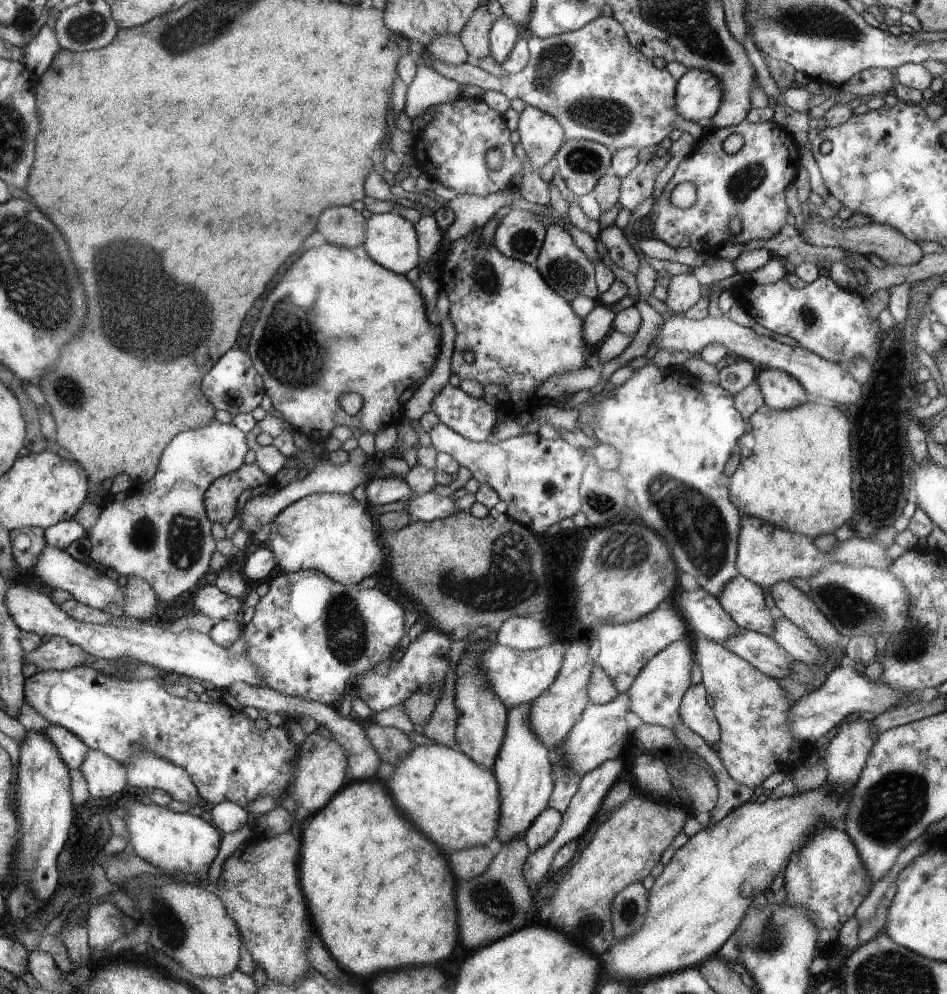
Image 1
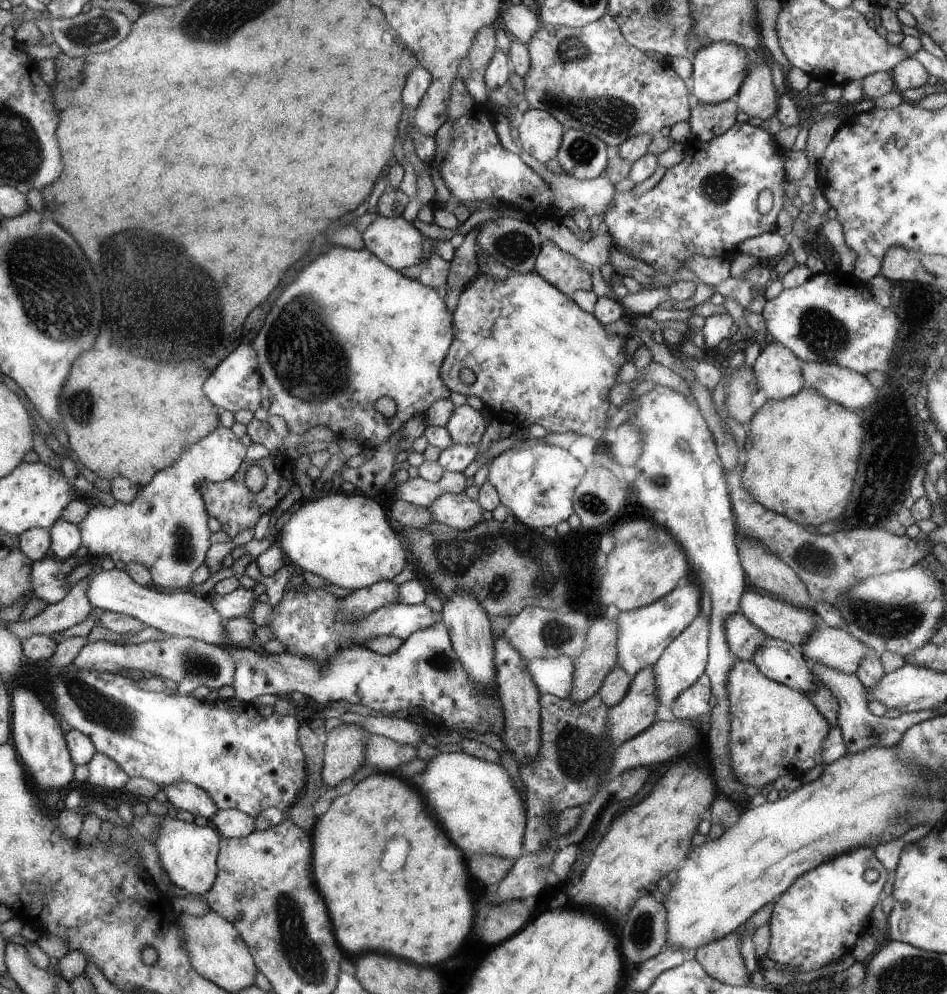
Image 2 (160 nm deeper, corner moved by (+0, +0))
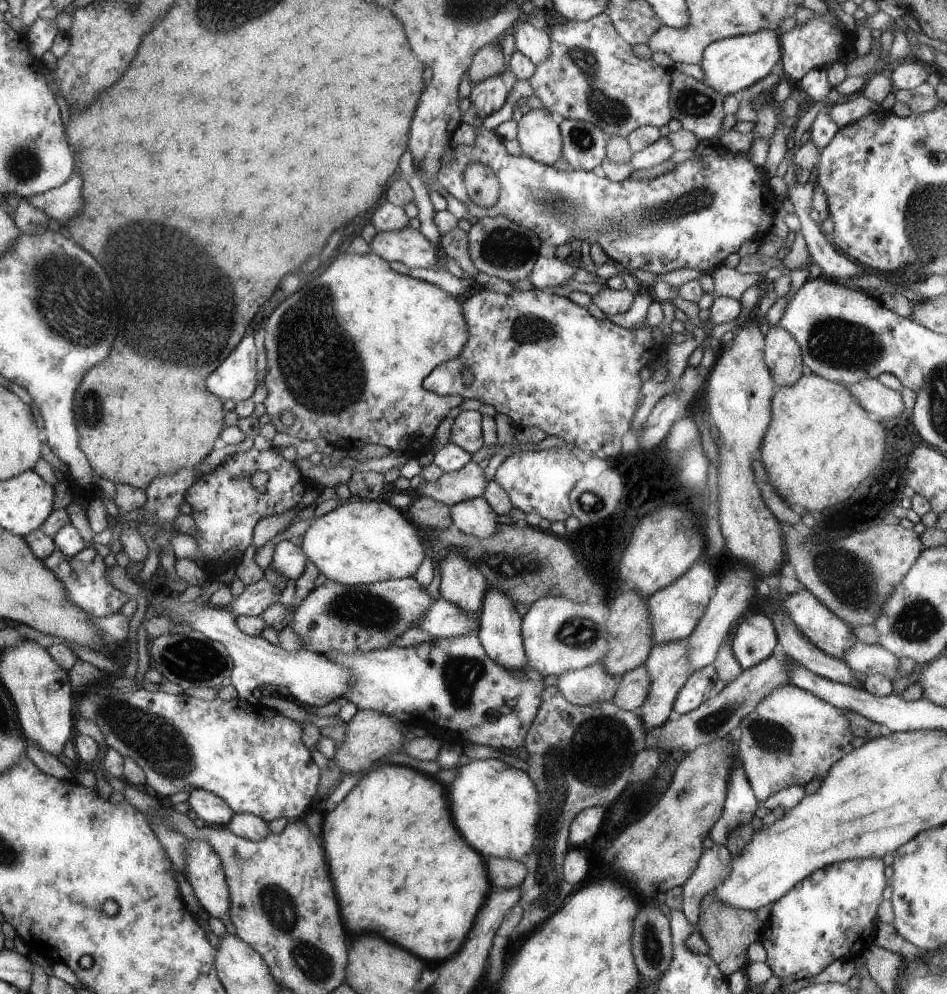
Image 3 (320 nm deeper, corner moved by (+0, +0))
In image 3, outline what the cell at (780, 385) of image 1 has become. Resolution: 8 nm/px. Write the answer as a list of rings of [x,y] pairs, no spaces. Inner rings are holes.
[[[768,326],[766,330],[764,362],[780,387],[792,386],[802,376],[801,348],[790,332],[781,326]]]

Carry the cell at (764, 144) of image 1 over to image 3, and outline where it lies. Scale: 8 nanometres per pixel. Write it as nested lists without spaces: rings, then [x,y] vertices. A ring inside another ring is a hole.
[[[480,130],[472,146],[460,145],[454,148],[452,161],[442,166],[438,179],[450,196],[464,204],[470,217],[479,219],[505,216],[537,234],[541,242],[555,247],[572,242],[575,238],[582,242],[586,240],[592,246],[598,244],[609,261],[623,270],[649,270],[656,276],[679,268],[704,271],[719,268],[725,258],[738,252],[744,242],[761,241],[766,237],[766,230],[768,226],[772,226],[778,202],[768,186],[768,178],[762,168],[756,168],[740,152],[730,154],[721,145],[715,147],[714,153],[701,157],[701,162],[684,161],[676,165],[672,172],[655,179],[628,178],[613,182],[608,177],[598,177],[593,171],[560,170],[524,155],[508,154],[494,131]],[[472,161],[488,165],[499,180],[499,199],[492,208],[480,208],[468,198],[463,174]]]

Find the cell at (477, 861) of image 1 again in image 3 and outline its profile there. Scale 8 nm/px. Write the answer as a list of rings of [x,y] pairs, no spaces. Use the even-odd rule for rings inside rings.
[[[487,857],[485,859],[492,886],[499,891],[519,887],[528,876],[526,865],[520,861],[498,857]]]

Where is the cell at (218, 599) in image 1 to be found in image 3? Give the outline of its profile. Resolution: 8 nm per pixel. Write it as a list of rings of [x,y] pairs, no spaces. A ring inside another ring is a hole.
[[[266,579],[246,586],[244,592],[232,599],[228,610],[235,616],[260,617],[264,610],[280,600],[283,590]]]

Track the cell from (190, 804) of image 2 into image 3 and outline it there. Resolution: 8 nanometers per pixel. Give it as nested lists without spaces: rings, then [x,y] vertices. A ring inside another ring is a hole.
[[[194,789],[188,802],[206,826],[226,827],[236,814],[223,798],[204,789]]]

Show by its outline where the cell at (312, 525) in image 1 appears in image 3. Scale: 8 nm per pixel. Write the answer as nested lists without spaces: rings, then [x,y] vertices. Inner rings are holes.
[[[379,499],[342,501],[335,510],[318,517],[308,530],[305,530],[300,546],[328,581],[350,586],[369,585],[382,580],[391,581],[414,576],[414,572],[426,558],[426,550],[422,546],[420,534],[414,528],[414,524],[400,512],[400,509]]]

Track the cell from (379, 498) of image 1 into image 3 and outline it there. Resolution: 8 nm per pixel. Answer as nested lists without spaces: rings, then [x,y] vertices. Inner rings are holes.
[[[470,459],[460,470],[444,473],[434,482],[422,486],[421,496],[432,497],[448,506],[482,497],[489,481],[485,469]]]

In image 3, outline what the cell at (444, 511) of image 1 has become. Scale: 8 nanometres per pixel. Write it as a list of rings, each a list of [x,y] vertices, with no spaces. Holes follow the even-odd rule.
[[[476,497],[453,504],[450,510],[453,528],[479,539],[494,536],[502,526],[498,523],[498,515],[484,497]]]

